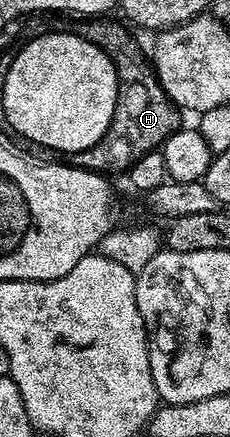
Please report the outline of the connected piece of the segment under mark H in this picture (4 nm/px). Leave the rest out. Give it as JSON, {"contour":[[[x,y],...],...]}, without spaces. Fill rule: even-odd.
{"contour":[[[122,24],[121,31],[127,35],[129,43],[113,43],[113,37],[109,37],[109,43],[102,43],[99,47],[113,61],[118,81],[118,104],[115,106],[116,114],[111,118],[110,129],[102,135],[96,145],[89,149],[95,153],[101,151],[103,163],[97,163],[99,157],[91,159],[95,163],[79,161],[79,152],[72,152],[69,157],[70,166],[95,174],[110,175],[109,173],[128,172],[141,156],[160,148],[164,140],[179,130],[183,121],[180,108],[176,107],[165,94],[155,75],[155,68],[148,56],[146,59],[134,32],[126,24]]]}

